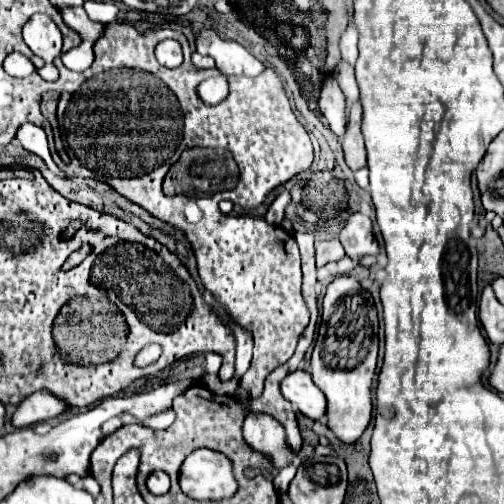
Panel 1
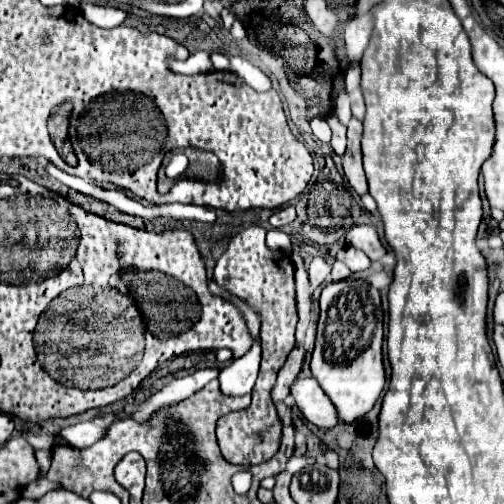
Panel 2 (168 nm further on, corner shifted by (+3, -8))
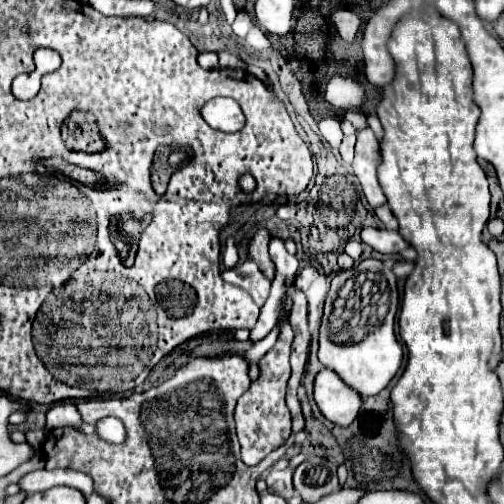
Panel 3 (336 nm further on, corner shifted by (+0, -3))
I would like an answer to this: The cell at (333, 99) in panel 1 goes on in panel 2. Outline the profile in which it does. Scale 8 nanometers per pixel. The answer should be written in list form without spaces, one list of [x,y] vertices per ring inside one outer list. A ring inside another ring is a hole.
[[[331,112],[329,116],[325,116],[325,120],[327,120],[327,124],[331,126],[331,148],[339,154],[339,156],[343,156],[343,152],[346,150],[346,127],[341,124],[341,120],[337,118],[337,114],[335,112]]]

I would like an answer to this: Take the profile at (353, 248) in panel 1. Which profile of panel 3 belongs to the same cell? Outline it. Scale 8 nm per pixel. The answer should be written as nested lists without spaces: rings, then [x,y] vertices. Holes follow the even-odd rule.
[[[364,227],[360,233],[362,241],[372,245],[380,253],[400,253],[410,247],[410,243],[398,233],[398,231],[388,231],[388,229],[372,229]]]

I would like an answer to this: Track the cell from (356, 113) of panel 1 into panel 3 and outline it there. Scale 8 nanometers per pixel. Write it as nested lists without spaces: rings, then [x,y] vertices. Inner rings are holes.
[[[362,129],[358,131],[358,141],[356,141],[356,157],[354,157],[354,175],[358,177],[362,191],[372,207],[380,207],[386,203],[386,197],[378,185],[376,169],[380,165],[380,143],[374,137],[372,129]]]

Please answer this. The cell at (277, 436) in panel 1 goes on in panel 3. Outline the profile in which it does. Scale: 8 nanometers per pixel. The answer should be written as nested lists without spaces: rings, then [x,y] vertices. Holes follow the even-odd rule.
[[[272,469],[266,481],[268,481],[268,491],[270,493],[276,493],[284,499],[290,499],[294,495],[292,469]]]

